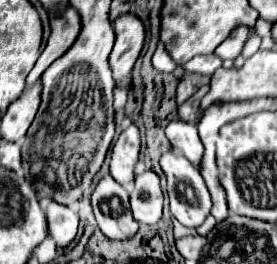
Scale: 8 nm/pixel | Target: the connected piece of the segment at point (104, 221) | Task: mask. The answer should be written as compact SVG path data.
M110 175L102 177L92 193L92 207L100 231L108 239L130 239L138 233L140 223L130 213L128 193Z

